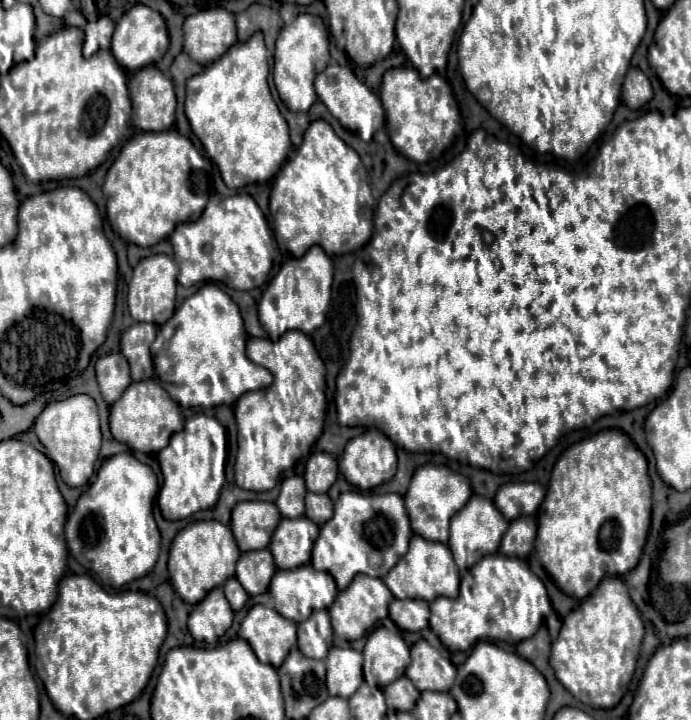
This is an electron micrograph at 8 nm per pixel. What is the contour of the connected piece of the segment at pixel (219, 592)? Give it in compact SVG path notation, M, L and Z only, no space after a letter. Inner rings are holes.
M213 589L189 615L189 631L195 641L215 643L233 623L233 609L223 589Z

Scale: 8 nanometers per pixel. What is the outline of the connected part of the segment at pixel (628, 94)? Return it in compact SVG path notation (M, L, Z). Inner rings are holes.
M631 67L623 83L623 103L629 109L641 109L653 97L651 83L639 67Z

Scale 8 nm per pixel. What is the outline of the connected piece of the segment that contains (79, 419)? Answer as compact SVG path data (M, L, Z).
M73 395L63 401L49 403L37 417L33 431L45 447L47 457L59 467L61 479L69 487L83 487L95 471L95 461L101 449L101 431L97 405L89 395Z

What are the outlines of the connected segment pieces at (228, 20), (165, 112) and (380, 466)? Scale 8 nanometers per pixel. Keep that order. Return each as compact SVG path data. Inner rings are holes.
M221 7L199 11L185 19L183 33L185 53L193 61L209 65L237 43L235 15Z
M155 65L139 69L129 81L133 125L141 131L167 131L175 123L173 81Z
M369 429L347 443L339 471L361 491L387 483L397 471L395 445L379 429Z

